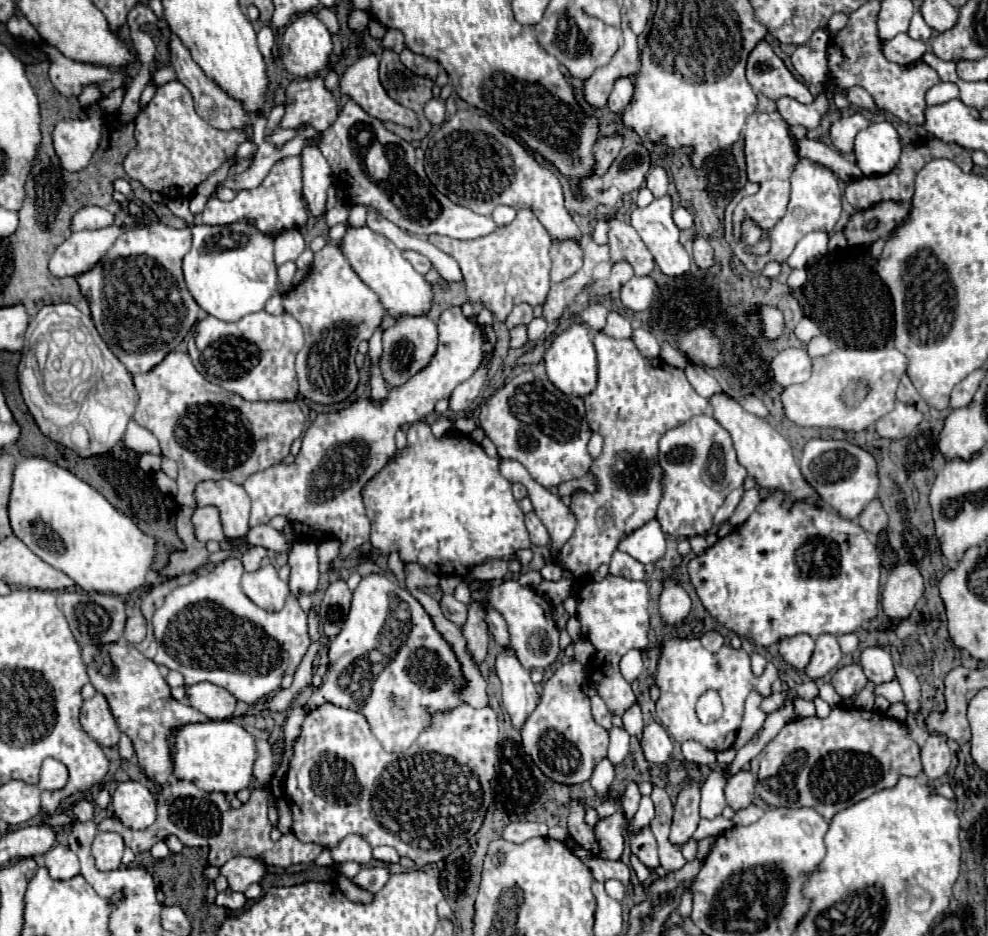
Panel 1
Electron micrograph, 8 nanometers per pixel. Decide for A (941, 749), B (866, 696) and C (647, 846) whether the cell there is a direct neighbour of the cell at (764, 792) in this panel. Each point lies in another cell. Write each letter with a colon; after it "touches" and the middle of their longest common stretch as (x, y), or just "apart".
A: touches (920, 760)
B: touches (862, 708)
C: apart

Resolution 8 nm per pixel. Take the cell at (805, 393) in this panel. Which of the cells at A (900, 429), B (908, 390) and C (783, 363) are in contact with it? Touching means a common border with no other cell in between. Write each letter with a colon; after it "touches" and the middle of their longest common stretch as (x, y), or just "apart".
A: touches (885, 414)
B: touches (897, 386)
C: touches (804, 381)

